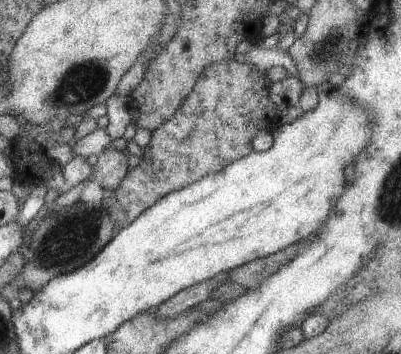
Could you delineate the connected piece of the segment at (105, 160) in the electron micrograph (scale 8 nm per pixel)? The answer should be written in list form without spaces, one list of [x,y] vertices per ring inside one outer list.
[[[110,148],[98,155],[98,162],[91,167],[92,174],[88,180],[100,185],[106,192],[114,192],[129,172],[128,162],[128,155]]]

